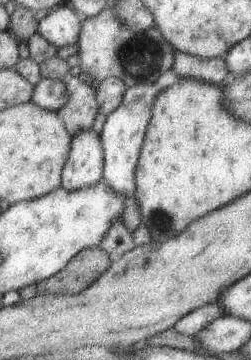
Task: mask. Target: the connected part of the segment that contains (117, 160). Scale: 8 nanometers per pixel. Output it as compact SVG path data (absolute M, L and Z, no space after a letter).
M156 82L135 84L123 92L121 103L105 116L99 137L103 150L104 182L125 200L133 198L135 191L134 173L139 152L151 115L154 97L162 90Z

